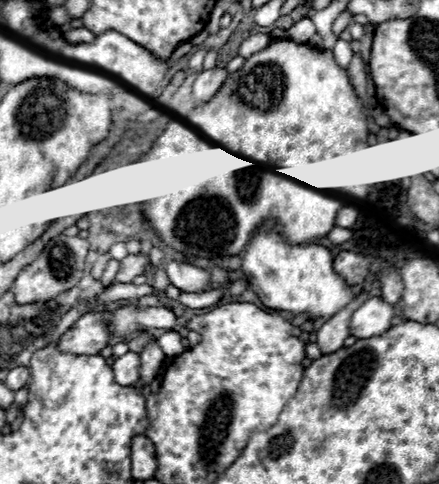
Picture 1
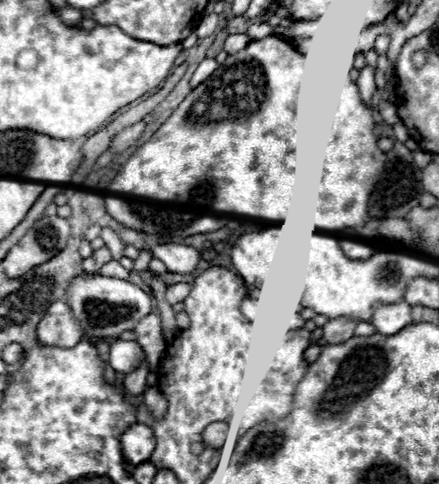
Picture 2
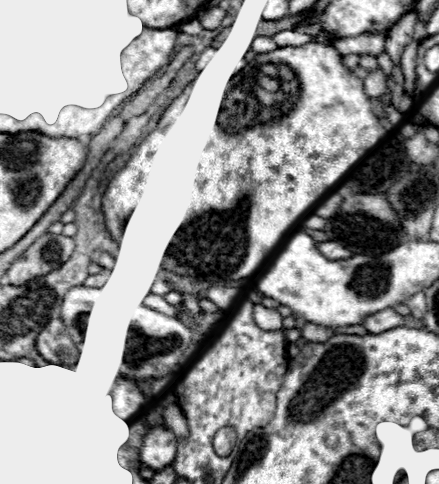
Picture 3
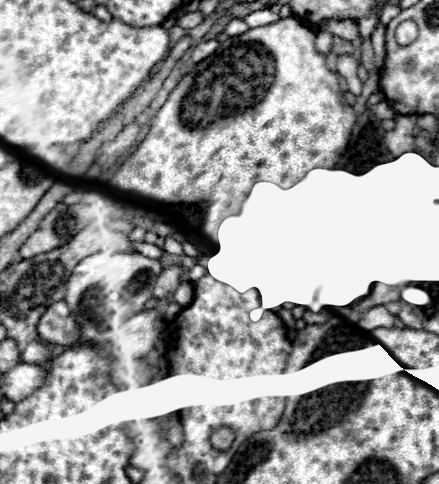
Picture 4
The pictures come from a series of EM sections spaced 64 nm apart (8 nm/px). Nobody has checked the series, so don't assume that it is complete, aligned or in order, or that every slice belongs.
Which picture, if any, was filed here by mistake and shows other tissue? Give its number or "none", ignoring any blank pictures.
none

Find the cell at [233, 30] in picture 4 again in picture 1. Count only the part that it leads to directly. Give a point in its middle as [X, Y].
[251, 46]

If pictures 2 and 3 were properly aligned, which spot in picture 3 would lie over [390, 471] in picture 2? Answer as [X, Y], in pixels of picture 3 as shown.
[366, 464]

